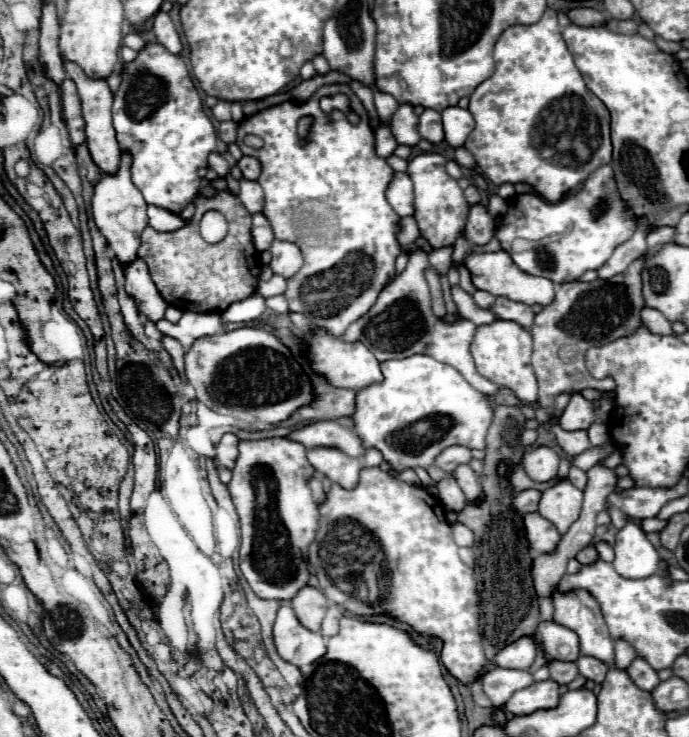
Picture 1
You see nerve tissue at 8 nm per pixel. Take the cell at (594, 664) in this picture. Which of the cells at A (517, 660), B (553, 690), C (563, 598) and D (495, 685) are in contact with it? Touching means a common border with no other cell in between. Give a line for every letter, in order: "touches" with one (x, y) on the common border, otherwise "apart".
A: apart
B: apart
C: touches (597, 658)
D: apart

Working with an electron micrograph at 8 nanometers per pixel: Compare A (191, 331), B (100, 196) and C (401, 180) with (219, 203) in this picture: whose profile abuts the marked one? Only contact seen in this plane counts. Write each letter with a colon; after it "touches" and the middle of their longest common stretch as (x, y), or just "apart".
A: touches (202, 312)
B: touches (140, 240)
C: apart

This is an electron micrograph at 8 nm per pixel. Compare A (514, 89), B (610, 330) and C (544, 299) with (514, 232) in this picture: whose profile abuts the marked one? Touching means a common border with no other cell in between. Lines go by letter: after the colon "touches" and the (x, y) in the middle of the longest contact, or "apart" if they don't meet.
A: touches (569, 192)
B: touches (567, 281)
C: touches (525, 270)

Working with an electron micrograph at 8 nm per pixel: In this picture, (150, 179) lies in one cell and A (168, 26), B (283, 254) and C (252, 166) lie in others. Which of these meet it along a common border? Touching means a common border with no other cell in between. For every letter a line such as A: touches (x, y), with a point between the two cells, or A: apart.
A: touches (168, 49)
B: apart
C: apart

